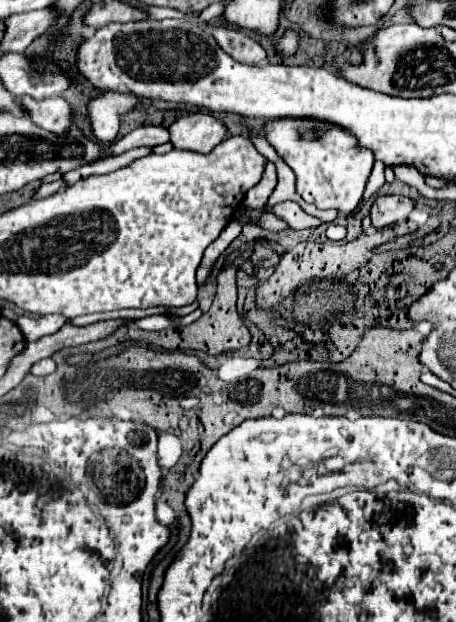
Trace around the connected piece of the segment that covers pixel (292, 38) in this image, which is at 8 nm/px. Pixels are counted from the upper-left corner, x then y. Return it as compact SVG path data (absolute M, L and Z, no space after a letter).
M290 31L284 33L284 37L278 41L278 47L280 47L282 53L292 55L296 51L296 47L298 47L298 35L296 33L290 33Z

